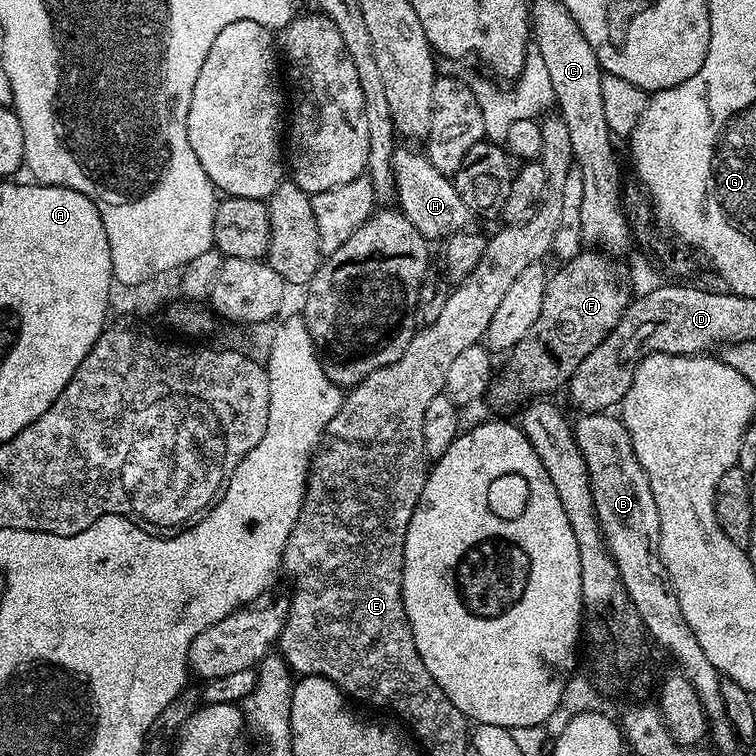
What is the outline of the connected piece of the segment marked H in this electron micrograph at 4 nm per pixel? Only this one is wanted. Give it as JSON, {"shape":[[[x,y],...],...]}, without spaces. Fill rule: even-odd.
{"shape":[[[396,146],[392,150],[392,173],[396,178],[394,196],[397,201],[400,199],[399,211],[404,213],[414,230],[418,230],[418,234],[422,234],[429,242],[465,231],[469,227],[470,213],[466,202],[458,198],[455,183],[438,170],[434,170],[423,151],[415,152],[412,149],[415,147],[406,147],[410,148]]]}

